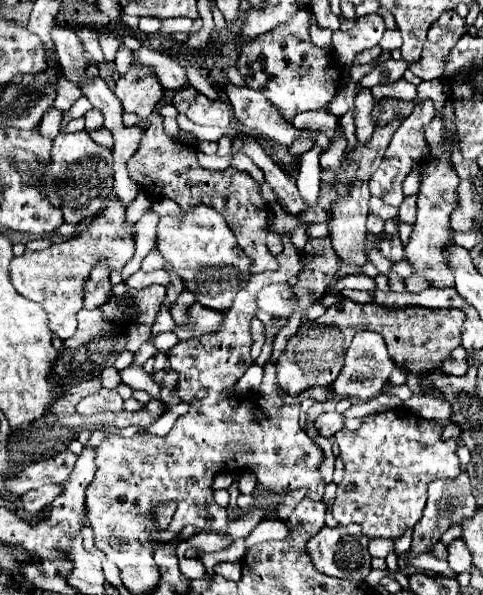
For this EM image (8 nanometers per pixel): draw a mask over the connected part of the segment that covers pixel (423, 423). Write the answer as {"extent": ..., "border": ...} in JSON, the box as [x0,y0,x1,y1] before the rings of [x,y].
{"extent":[332,410,460,540],"border":[[[388,410],[380,414],[366,416],[362,428],[356,432],[340,430],[334,438],[340,448],[340,458],[344,462],[344,478],[338,486],[338,496],[332,506],[332,514],[340,524],[360,524],[364,536],[368,538],[388,538],[398,540],[406,528],[414,528],[422,518],[426,506],[426,486],[438,478],[456,478],[460,474],[460,460],[456,456],[456,442],[442,442],[442,426],[432,420],[414,416],[406,410]]]}

